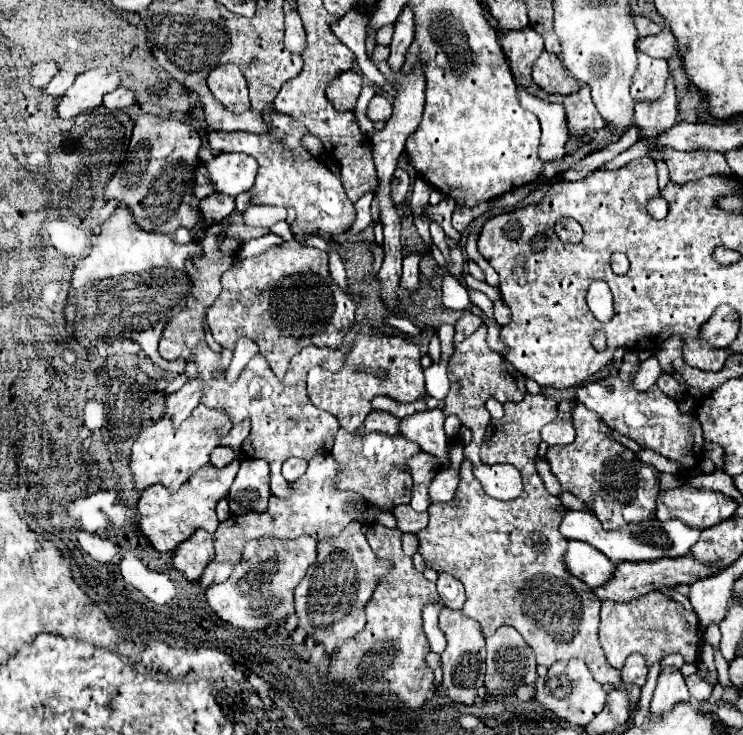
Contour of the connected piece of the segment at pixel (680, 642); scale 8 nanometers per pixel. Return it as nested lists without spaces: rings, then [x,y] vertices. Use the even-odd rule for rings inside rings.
[[[660,590],[648,592],[628,604],[612,604],[612,600],[602,602],[602,622],[600,622],[600,644],[604,648],[606,660],[612,668],[622,670],[626,658],[632,652],[640,652],[646,656],[648,666],[666,654],[678,652],[686,658],[686,662],[698,662],[702,644],[696,642],[696,626],[698,618],[694,612],[688,612],[680,602],[670,600]]]

